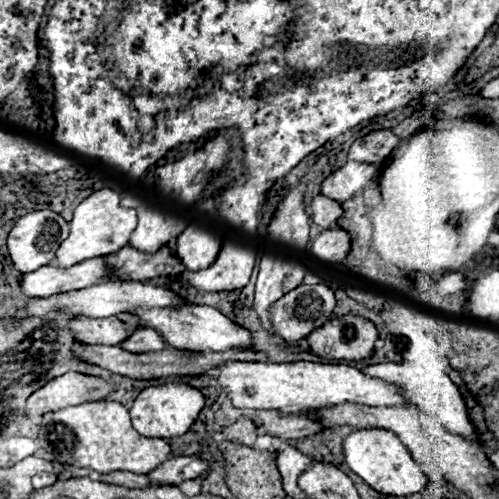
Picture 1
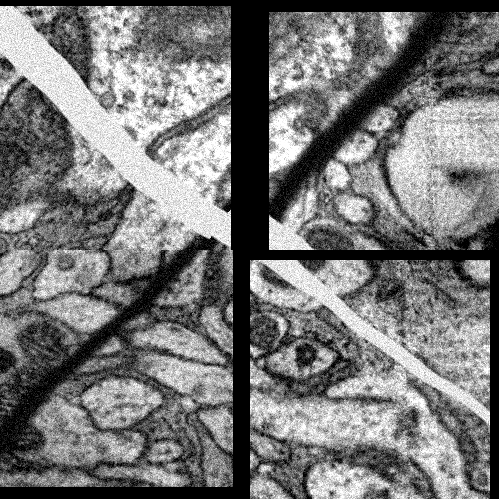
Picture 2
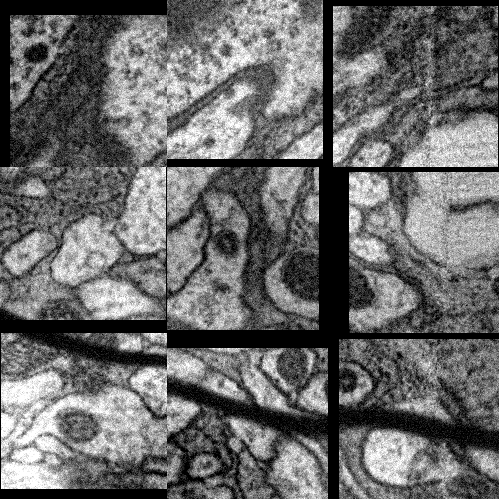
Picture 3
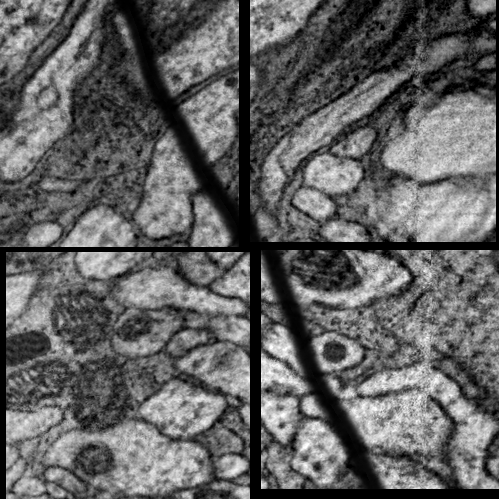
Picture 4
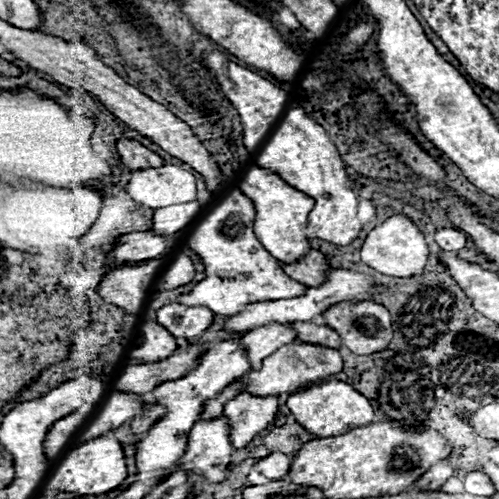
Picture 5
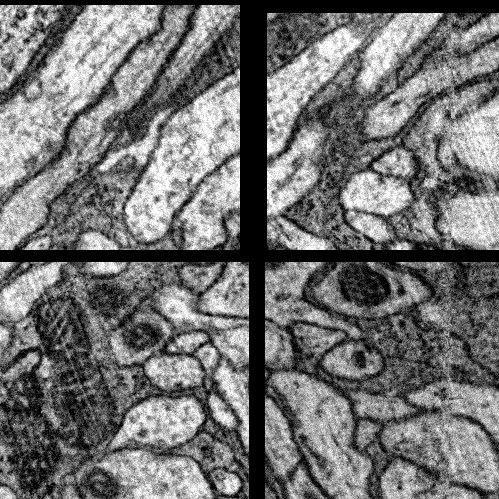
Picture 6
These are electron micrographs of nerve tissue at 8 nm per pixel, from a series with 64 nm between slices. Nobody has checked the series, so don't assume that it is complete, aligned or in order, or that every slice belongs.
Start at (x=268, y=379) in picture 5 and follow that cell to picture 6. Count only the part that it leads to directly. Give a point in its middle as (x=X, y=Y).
(x=170, y=373)

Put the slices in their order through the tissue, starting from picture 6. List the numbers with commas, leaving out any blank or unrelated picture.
6, 5, 4, 3, 2, 1

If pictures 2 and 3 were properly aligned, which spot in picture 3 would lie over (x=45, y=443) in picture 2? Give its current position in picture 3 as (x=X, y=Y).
(x=97, y=432)

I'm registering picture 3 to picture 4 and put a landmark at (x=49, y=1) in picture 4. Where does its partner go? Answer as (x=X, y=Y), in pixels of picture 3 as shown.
(x=50, y=33)

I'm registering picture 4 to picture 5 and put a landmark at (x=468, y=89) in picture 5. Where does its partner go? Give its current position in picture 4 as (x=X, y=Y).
(x=22, y=86)

